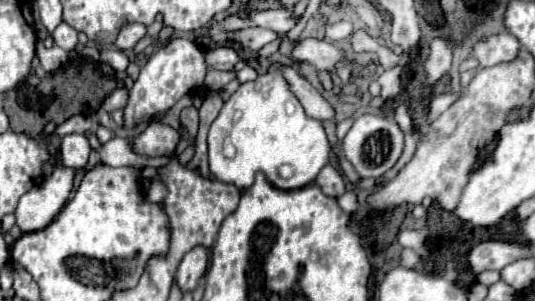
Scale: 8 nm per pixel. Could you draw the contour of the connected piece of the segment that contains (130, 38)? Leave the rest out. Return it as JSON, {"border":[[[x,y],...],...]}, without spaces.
{"border":[[[125,24],[125,26],[121,28],[117,40],[115,40],[115,46],[117,46],[119,50],[129,50],[129,48],[133,48],[145,34],[147,34],[145,24]]]}

